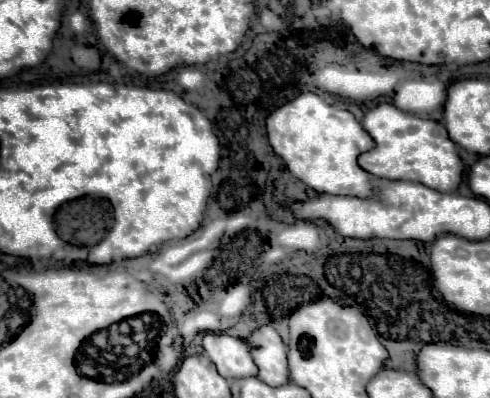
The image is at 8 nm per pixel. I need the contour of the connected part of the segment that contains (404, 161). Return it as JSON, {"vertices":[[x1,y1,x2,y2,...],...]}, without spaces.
{"vertices":[[379,104,371,108,363,118,365,132,373,138,375,146,357,158,357,164,377,178,421,182,427,188,455,192,461,182,463,164,457,154,457,146,449,140,443,124,417,118,409,112,395,108,393,104]]}

